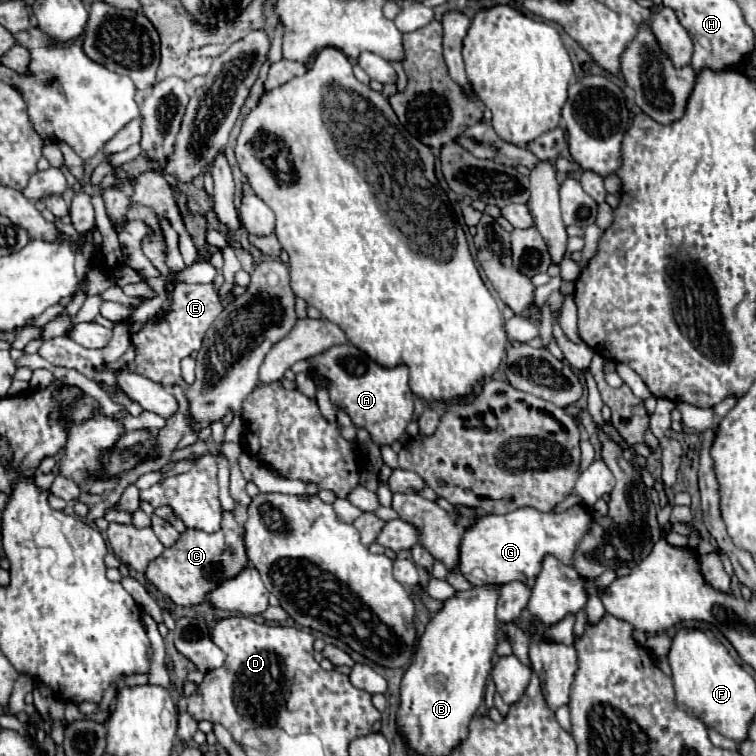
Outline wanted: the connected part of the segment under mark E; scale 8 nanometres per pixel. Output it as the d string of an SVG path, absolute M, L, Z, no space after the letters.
M213 282L209 284L175 284L169 296L171 308L163 316L149 318L139 332L131 334L135 346L135 360L121 370L147 376L157 384L175 386L181 382L181 360L191 352L199 352L207 330L213 326L217 316L223 312L221 294Z

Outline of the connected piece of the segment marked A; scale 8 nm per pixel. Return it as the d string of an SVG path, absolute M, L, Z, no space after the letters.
M343 344L339 348L329 348L327 352L309 358L311 370L329 380L331 402L343 408L355 426L369 430L375 444L393 444L399 440L413 418L415 396L409 388L409 368L405 364L385 368L373 362L365 352L353 344Z

